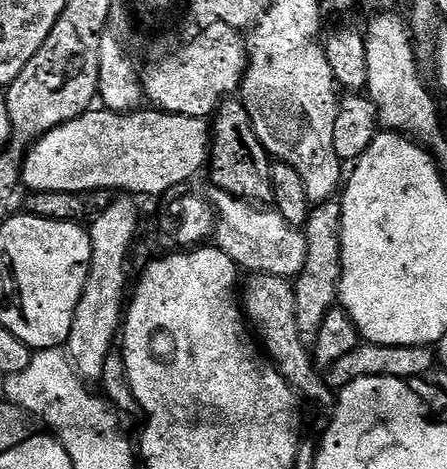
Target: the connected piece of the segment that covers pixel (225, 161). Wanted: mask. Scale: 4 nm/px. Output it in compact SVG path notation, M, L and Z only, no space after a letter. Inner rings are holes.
M226 101L217 108L211 119L211 142L207 172L213 178L213 187L225 191L236 199L247 199L254 205L269 205L273 201L271 169L273 163L268 151L255 137L251 117L240 101Z

